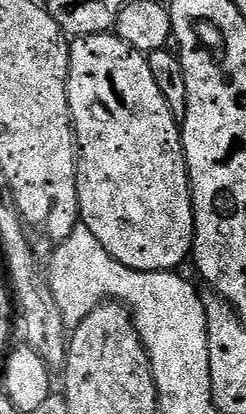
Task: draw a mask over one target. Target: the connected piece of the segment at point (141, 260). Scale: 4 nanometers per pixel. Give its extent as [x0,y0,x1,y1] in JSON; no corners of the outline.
[69,32,193,273]

